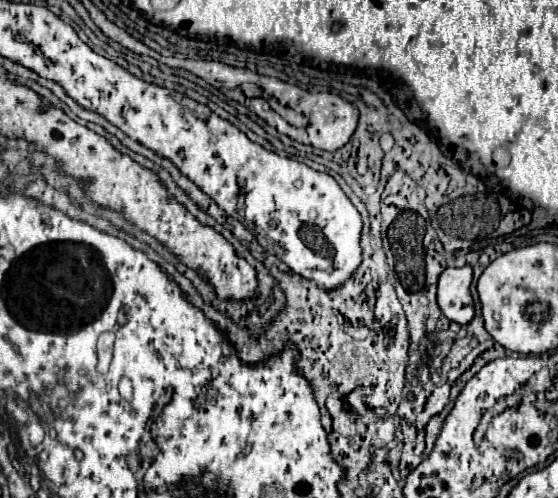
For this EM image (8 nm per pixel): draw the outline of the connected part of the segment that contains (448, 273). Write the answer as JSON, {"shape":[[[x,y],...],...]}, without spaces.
{"shape":[[[446,268],[438,280],[438,306],[450,322],[466,326],[474,318],[474,300],[470,294],[472,268]]]}

